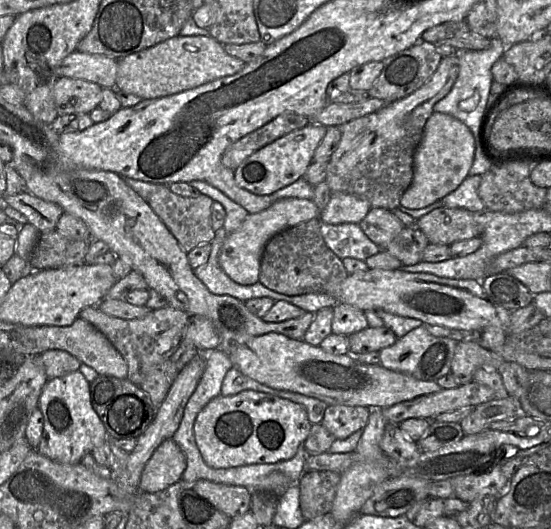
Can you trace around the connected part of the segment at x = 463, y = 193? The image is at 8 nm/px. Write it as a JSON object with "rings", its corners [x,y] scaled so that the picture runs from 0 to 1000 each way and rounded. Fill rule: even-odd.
{"rings":[[[873,331],[848,333],[829,357],[784,386],[784,397],[806,389],[809,393],[846,395],[873,401],[880,395],[868,369]]]}

